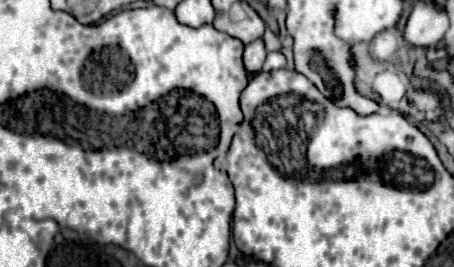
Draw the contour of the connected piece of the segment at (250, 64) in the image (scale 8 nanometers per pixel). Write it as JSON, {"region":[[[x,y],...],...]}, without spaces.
{"region":[[[261,38],[245,46],[243,64],[245,64],[245,68],[247,68],[249,74],[251,72],[259,72],[261,66],[263,66],[263,62],[265,62],[265,58],[267,58],[267,50],[265,50],[265,42]]]}

